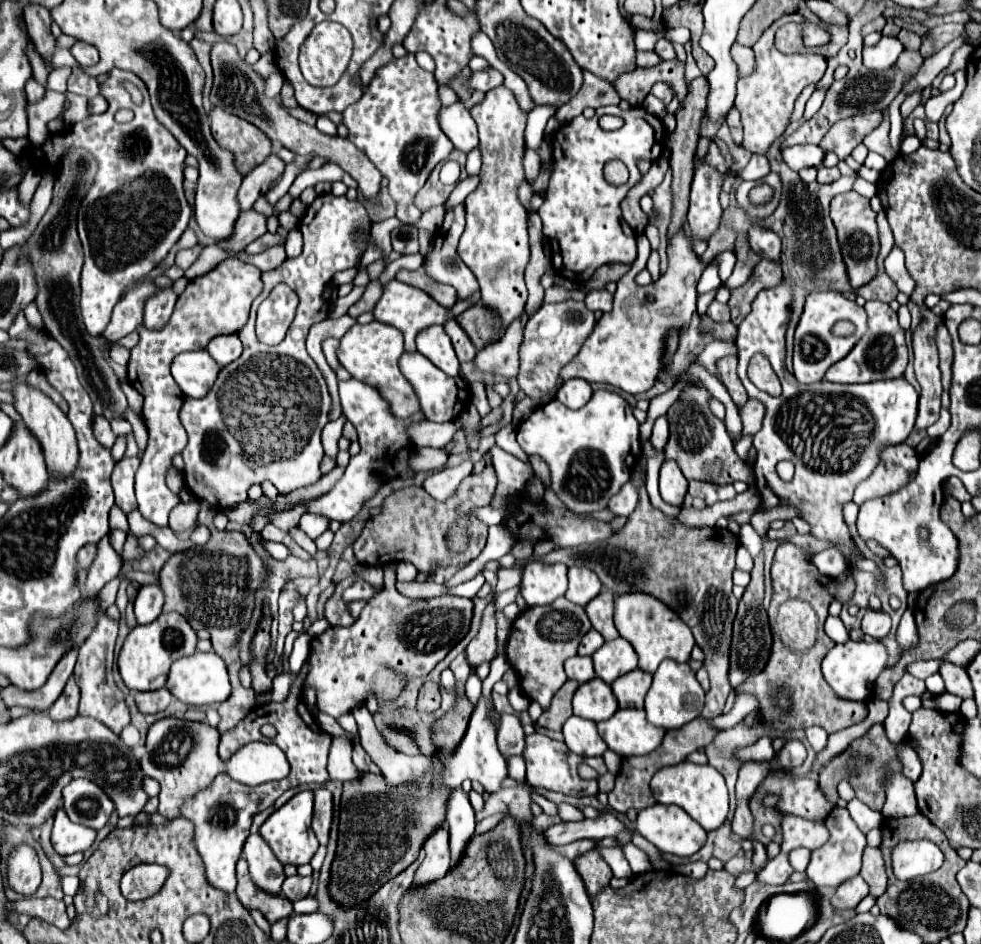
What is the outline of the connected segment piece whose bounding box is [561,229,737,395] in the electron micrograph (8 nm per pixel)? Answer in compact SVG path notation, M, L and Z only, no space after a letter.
M681 229L681 235L671 235L667 243L668 259L665 275L661 275L661 279L653 285L639 287L633 281L633 265L631 265L629 273L625 273L617 281L613 311L605 313L597 321L593 333L583 343L579 355L565 369L561 369L561 381L581 377L589 383L607 383L619 387L631 395L649 391L655 385L659 371L665 369L663 353L667 335L671 331L679 331L679 335L683 335L685 329L689 327L689 319L697 301L695 285L703 269L711 263L717 263L719 275L729 277L737 262L733 251L721 251L709 263L705 263L697 253L693 253L685 229Z

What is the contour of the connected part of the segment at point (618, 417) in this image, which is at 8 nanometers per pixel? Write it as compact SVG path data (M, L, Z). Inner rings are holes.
M607 389L595 391L593 397L589 399L589 403L577 411L565 407L557 399L551 399L547 405L533 411L531 417L519 425L517 443L521 445L521 449L527 455L541 455L547 461L547 465L551 469L553 491L565 503L567 509L581 513L581 515L589 515L589 513L605 509L609 499L631 477L631 469L641 455L639 421L633 417L631 405L621 395L607 391Z

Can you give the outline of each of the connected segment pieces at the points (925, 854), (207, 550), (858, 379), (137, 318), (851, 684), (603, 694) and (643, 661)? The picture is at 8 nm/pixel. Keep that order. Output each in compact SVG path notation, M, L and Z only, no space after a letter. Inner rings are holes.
M901 841L893 849L893 873L901 881L909 881L913 877L921 877L937 871L944 861L943 853L934 843L911 843Z
M211 531L211 539L207 545L203 547L193 547L187 549L183 553L171 555L169 561L163 565L161 573L159 573L159 585L165 593L165 607L163 611L177 611L181 613L193 627L209 627L211 633L211 643L215 653L225 661L231 679L237 677L239 671L239 635L243 633L243 629L247 627L247 623L251 621L253 609L255 609L255 591L267 581L267 571L265 571L265 563L263 559L255 553L255 549L251 547L251 543L247 541L247 537L241 531Z
M867 301L865 303L869 327L865 335L857 341L857 347L849 351L849 355L837 361L825 373L825 379L831 383L871 383L879 379L897 379L903 375L907 367L907 345L905 345L905 331L897 323L897 313L889 309L887 303L881 301Z
M145 279L137 287L129 289L125 293L125 297L115 305L111 321L109 321L107 329L103 331L103 337L113 343L113 341L123 339L125 335L133 333L139 327L139 323L143 321L143 305L145 305L145 299L149 299L149 295L153 295L153 291L157 291L157 285L153 279Z
M847 641L835 645L827 653L823 661L823 677L839 697L853 699L853 701L867 701L867 697L873 691L875 679L885 667L887 667L887 649L881 645L881 641L873 641L873 643Z
M599 677L579 685L573 697L573 715L585 717L589 721L605 721L617 711L617 699L611 687Z
M627 593L615 599L615 627L619 635L633 645L639 655L639 669L647 673L655 673L663 659L673 659L677 663L689 661L695 645L689 627L667 605L645 593Z

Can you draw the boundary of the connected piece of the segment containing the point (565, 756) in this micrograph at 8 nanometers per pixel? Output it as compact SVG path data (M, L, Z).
M533 733L533 735L525 735L525 751L523 751L523 757L525 757L525 765L527 765L527 779L525 783L527 785L533 785L533 787L543 787L547 791L559 791L559 793L565 793L565 795L597 795L597 779L591 779L591 781L583 781L579 775L577 775L577 765L579 763L587 763L591 765L599 775L607 773L607 767L603 763L601 757L579 757L575 753L571 753L563 741L553 741L545 735L539 735L539 733Z

